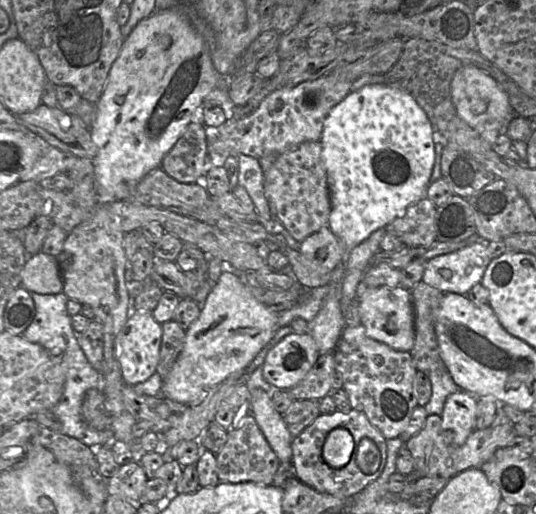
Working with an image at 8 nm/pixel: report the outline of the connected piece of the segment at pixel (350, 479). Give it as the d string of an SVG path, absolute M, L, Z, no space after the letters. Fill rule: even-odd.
M353 408L347 413L337 410L332 414L320 414L292 440L292 464L295 468L295 477L320 493L330 494L338 498L351 498L361 492L381 475L386 461L386 438L370 423L363 412ZM339 427L347 429L352 434L354 451L346 466L335 469L324 460L323 446L327 435Z

